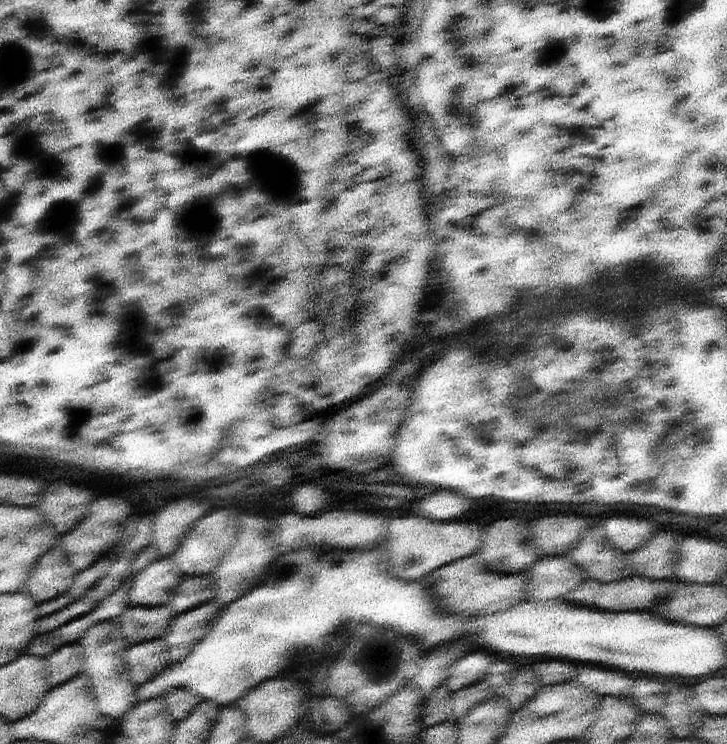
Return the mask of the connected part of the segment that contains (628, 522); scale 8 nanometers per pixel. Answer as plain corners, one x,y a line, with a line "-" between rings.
612,516
604,522
607,540
618,550
630,554
645,546
652,538
652,522
640,518

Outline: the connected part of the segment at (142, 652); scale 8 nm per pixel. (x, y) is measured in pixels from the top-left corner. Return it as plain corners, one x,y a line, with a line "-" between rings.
166,637
163,639
154,639
154,642
142,642
140,644
132,644
126,652
126,660
128,660
128,668
134,676
134,681
138,686
144,685
152,681
164,672
170,661
170,644

